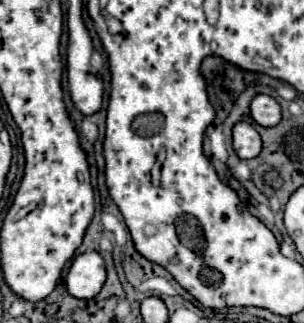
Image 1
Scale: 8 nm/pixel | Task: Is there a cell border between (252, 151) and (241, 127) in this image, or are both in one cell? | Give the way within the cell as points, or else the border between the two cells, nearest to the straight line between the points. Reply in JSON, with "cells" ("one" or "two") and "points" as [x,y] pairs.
{"cells":"one","points":[[256,140]]}

